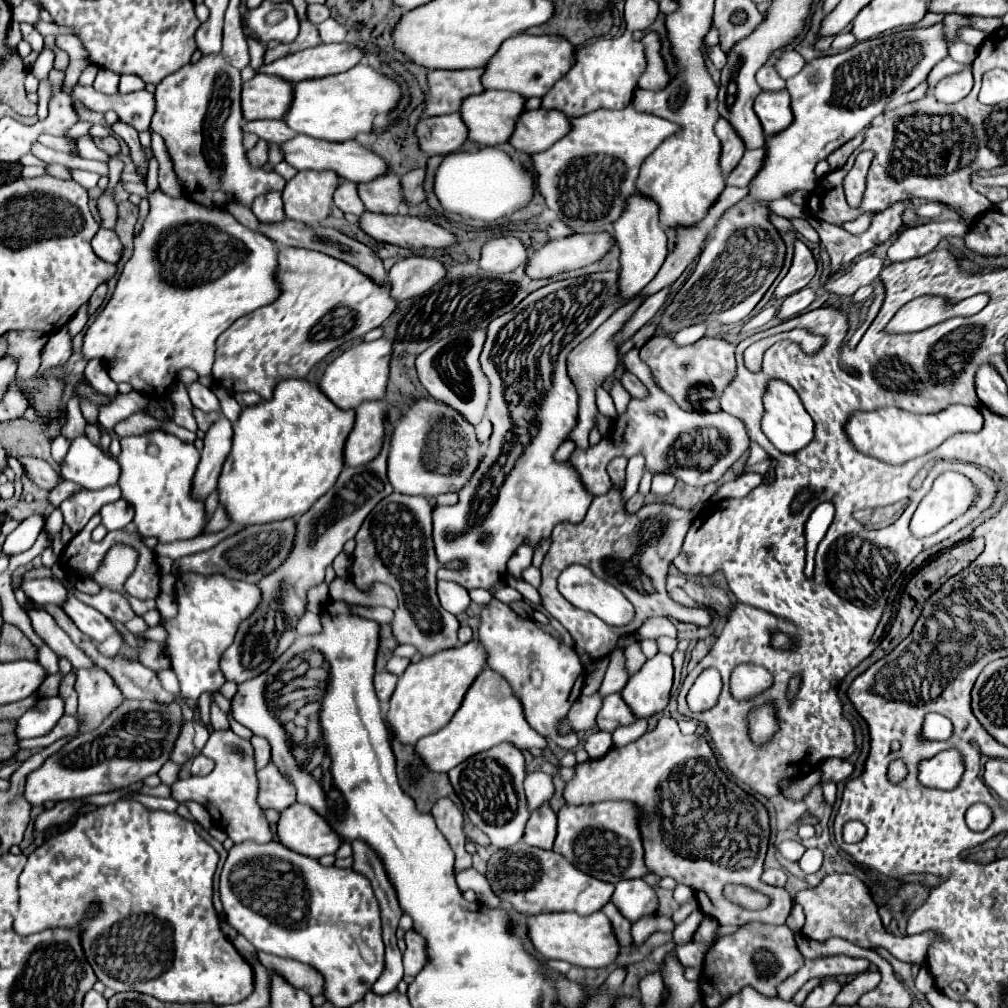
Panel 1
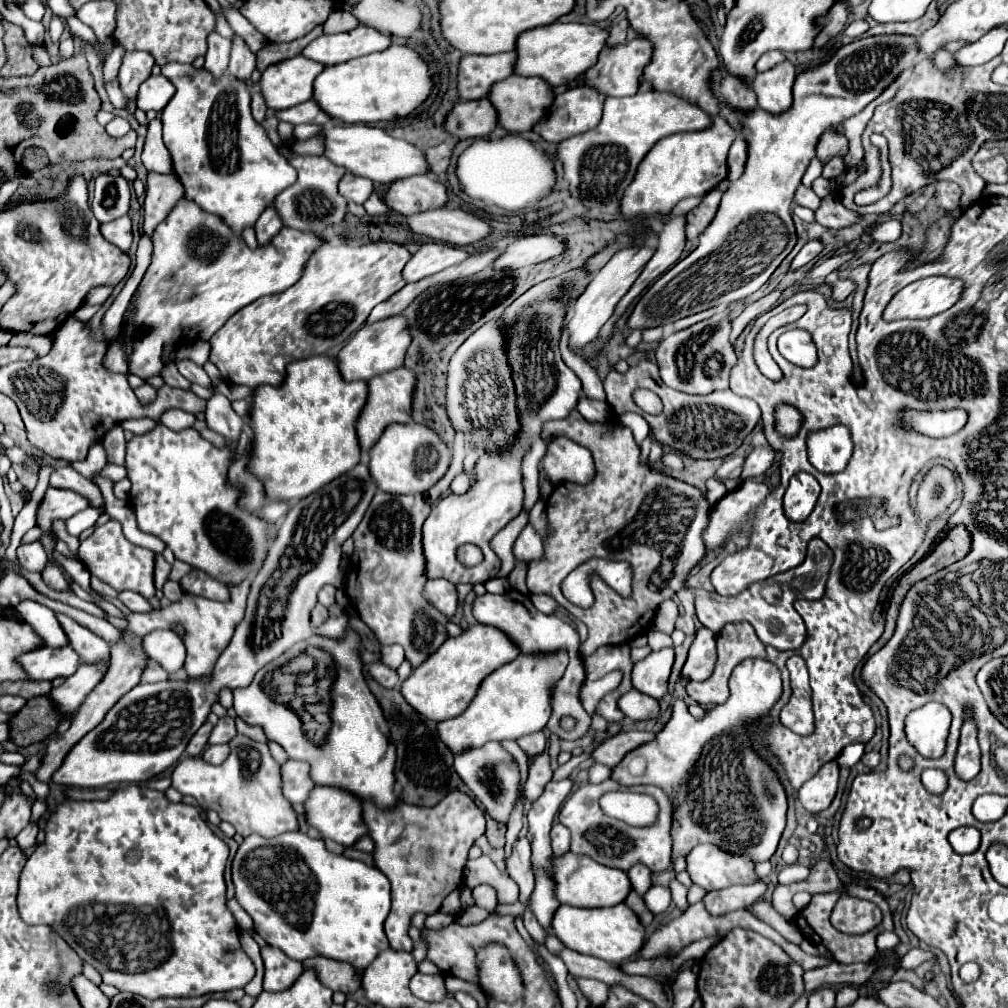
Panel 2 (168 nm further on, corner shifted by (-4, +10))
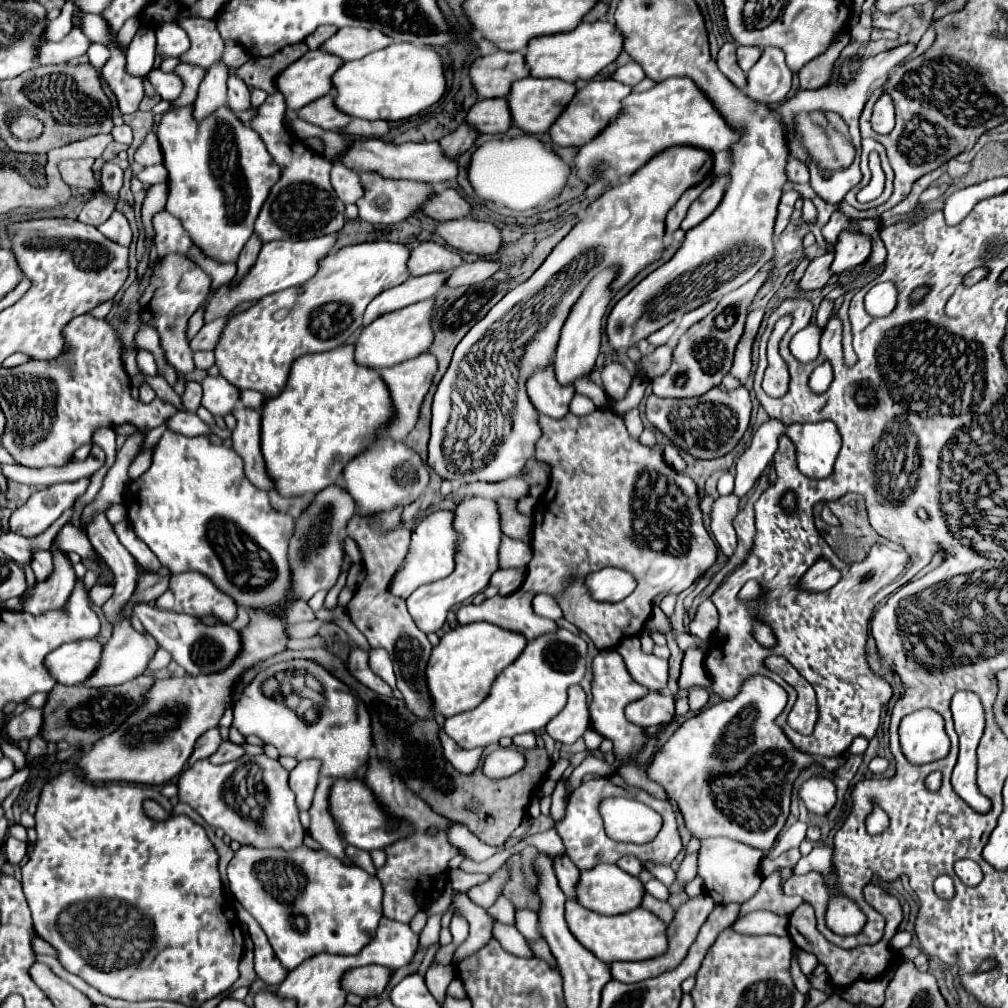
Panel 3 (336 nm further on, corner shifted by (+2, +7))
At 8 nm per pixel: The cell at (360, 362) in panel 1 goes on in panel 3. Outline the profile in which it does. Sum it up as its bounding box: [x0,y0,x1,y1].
[355,297,435,369]

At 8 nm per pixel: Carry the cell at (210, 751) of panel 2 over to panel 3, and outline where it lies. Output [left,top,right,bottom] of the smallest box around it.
[209,741,245,765]

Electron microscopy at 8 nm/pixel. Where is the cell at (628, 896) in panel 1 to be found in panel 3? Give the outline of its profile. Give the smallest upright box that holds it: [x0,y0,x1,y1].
[617,857,643,877]

